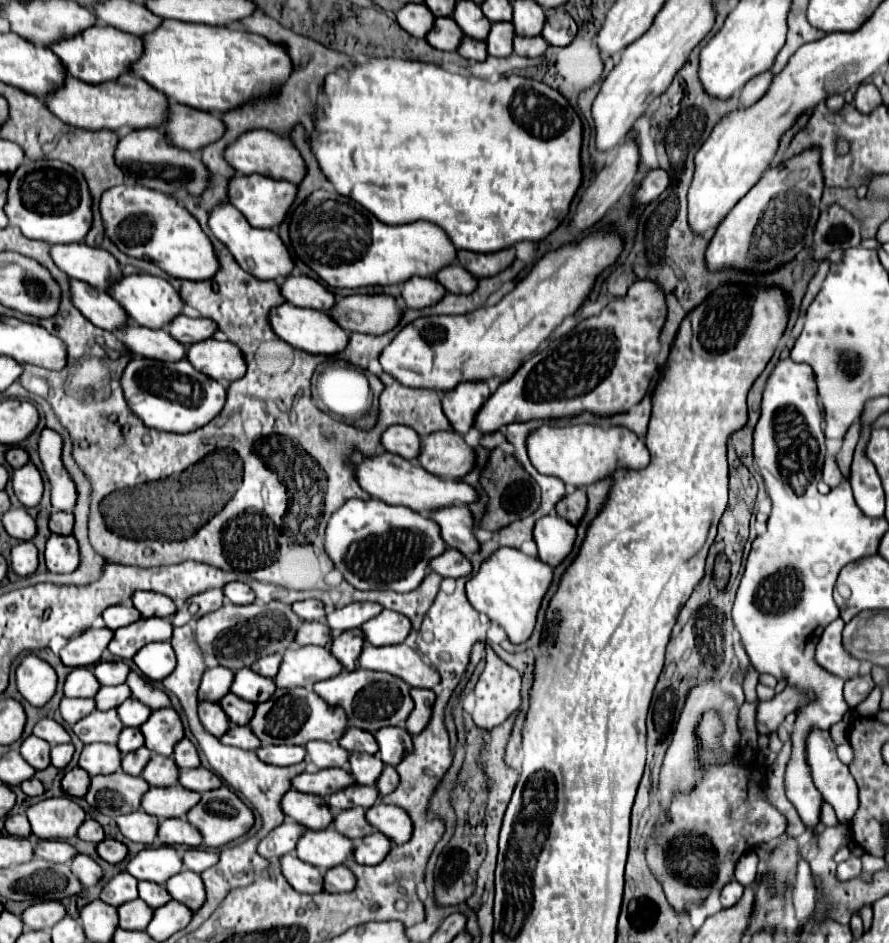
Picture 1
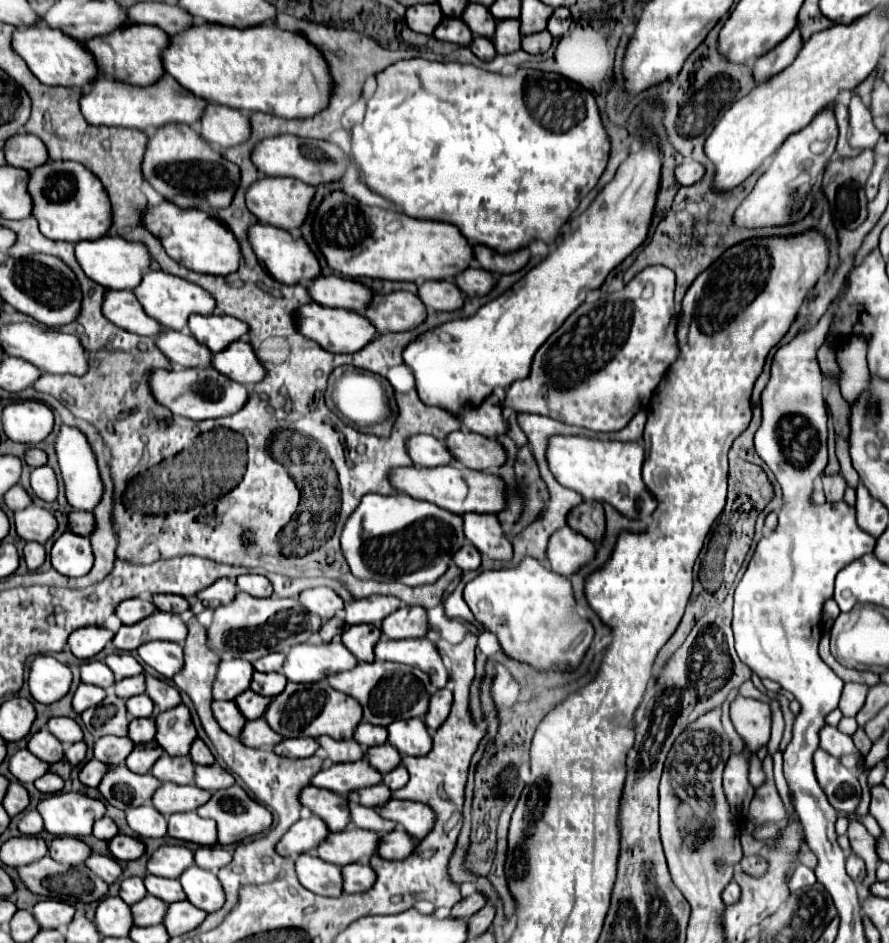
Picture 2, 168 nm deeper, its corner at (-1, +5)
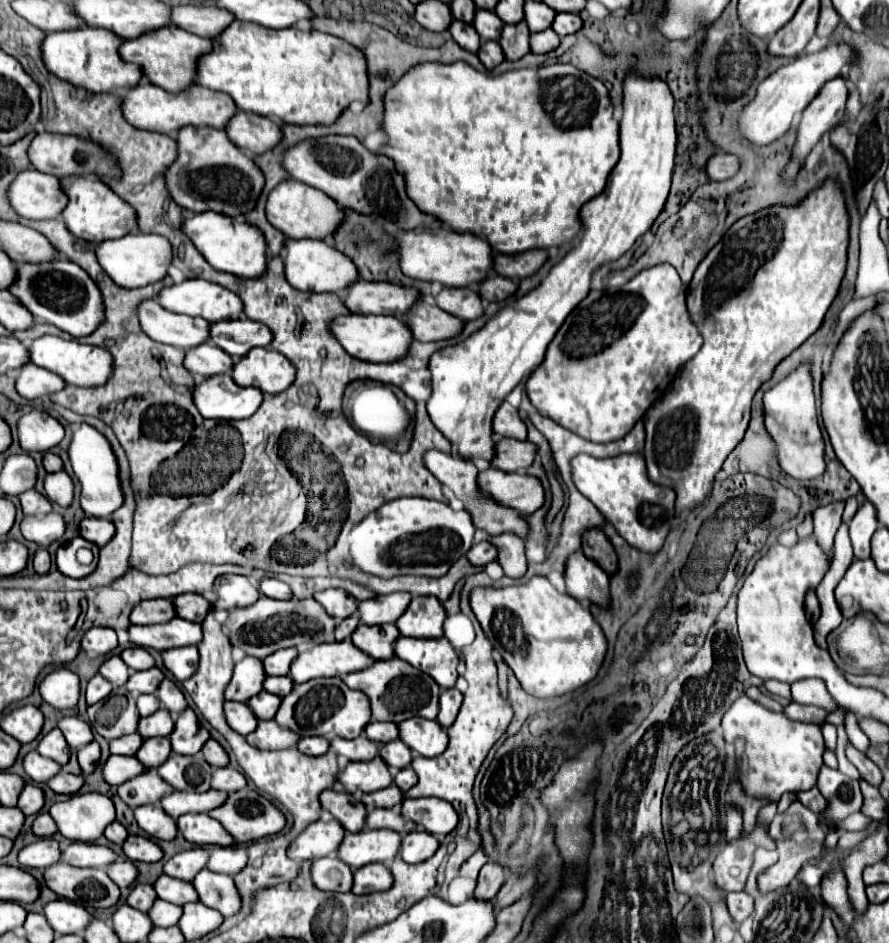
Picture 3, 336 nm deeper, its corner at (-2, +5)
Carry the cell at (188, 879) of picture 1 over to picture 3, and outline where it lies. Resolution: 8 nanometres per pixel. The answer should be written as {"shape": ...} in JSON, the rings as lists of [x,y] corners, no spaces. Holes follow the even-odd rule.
{"shape":[[[202,869],[192,883],[200,895],[200,901],[220,911],[224,917],[232,917],[236,915],[236,911],[240,911],[240,893],[236,891],[232,877],[214,873],[210,869]]]}

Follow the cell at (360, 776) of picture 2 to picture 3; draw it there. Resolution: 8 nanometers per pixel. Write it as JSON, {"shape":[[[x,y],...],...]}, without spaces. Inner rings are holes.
{"shape":[[[376,757],[372,761],[358,761],[358,763],[348,763],[344,771],[340,771],[338,781],[344,783],[348,793],[372,793],[376,789],[384,789],[392,785],[392,775],[388,771],[388,765]]]}

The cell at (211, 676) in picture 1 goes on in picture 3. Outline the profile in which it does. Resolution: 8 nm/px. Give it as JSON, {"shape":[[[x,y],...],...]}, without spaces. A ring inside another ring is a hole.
{"shape":[[[244,657],[234,667],[234,677],[230,685],[226,687],[226,699],[228,701],[248,701],[252,695],[258,695],[264,687],[266,671],[262,665],[262,659],[256,657]]]}

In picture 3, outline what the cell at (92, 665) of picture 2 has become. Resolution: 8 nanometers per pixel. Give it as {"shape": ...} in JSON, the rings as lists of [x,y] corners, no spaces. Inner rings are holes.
{"shape":[[[112,655],[102,663],[100,675],[104,675],[112,685],[124,685],[130,677],[130,669],[118,655]]]}

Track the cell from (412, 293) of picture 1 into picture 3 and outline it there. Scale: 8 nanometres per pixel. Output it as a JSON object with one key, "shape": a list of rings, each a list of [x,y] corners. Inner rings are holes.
{"shape":[[[446,287],[442,289],[442,293],[436,295],[436,303],[440,309],[462,321],[474,321],[484,313],[478,287],[460,287],[460,289]]]}

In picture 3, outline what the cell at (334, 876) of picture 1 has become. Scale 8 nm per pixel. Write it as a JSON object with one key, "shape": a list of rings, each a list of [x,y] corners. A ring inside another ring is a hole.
{"shape":[[[382,863],[364,865],[354,873],[352,893],[356,893],[356,895],[366,895],[366,893],[374,893],[374,891],[386,891],[388,887],[392,887],[392,873]]]}

